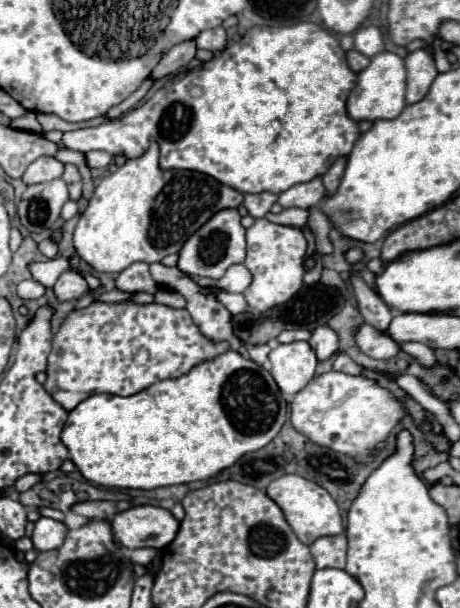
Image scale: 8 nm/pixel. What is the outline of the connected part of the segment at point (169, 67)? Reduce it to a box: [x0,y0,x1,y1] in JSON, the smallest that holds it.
[150,40,196,80]

